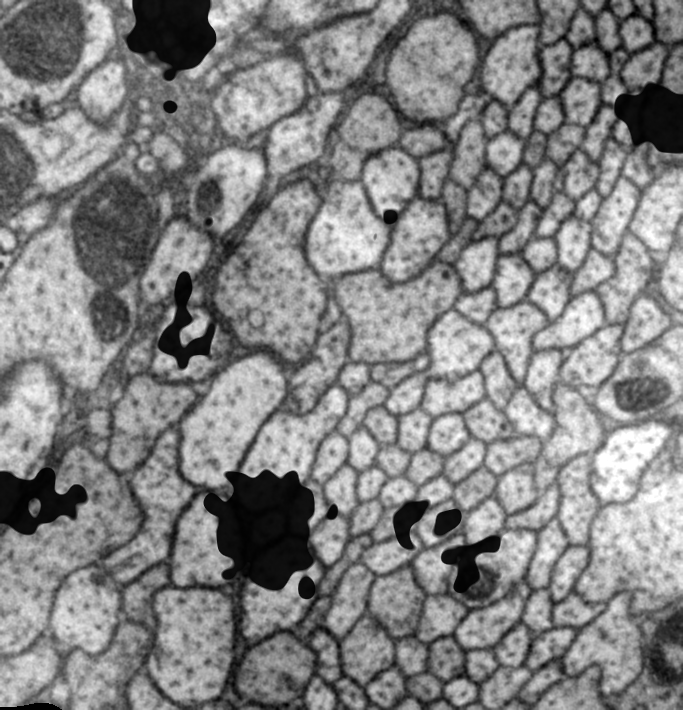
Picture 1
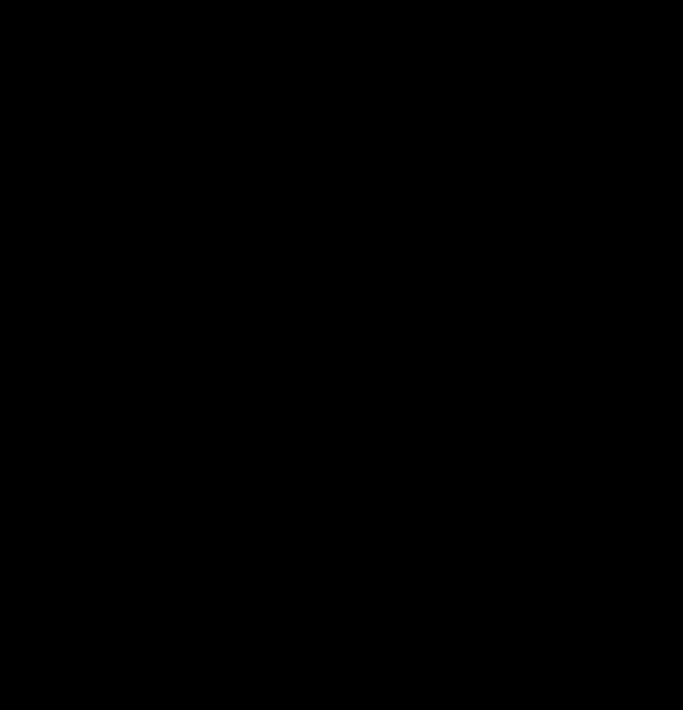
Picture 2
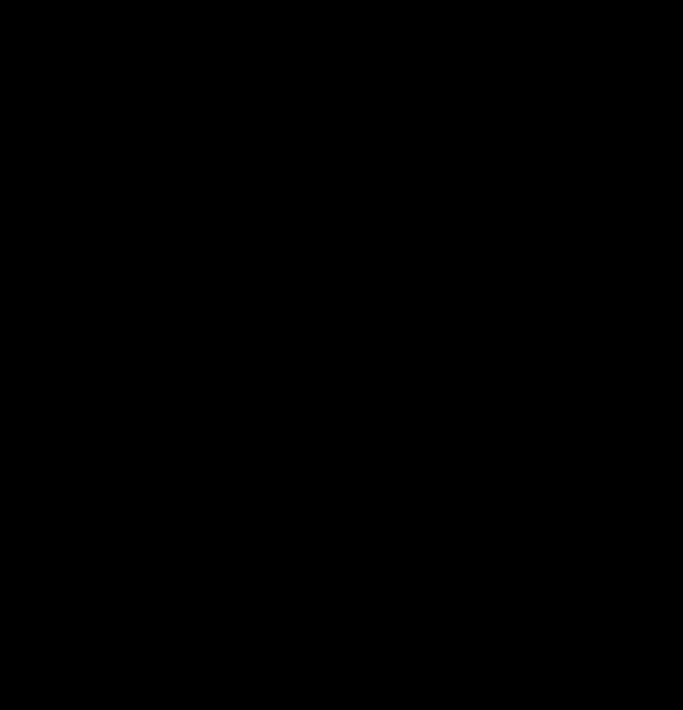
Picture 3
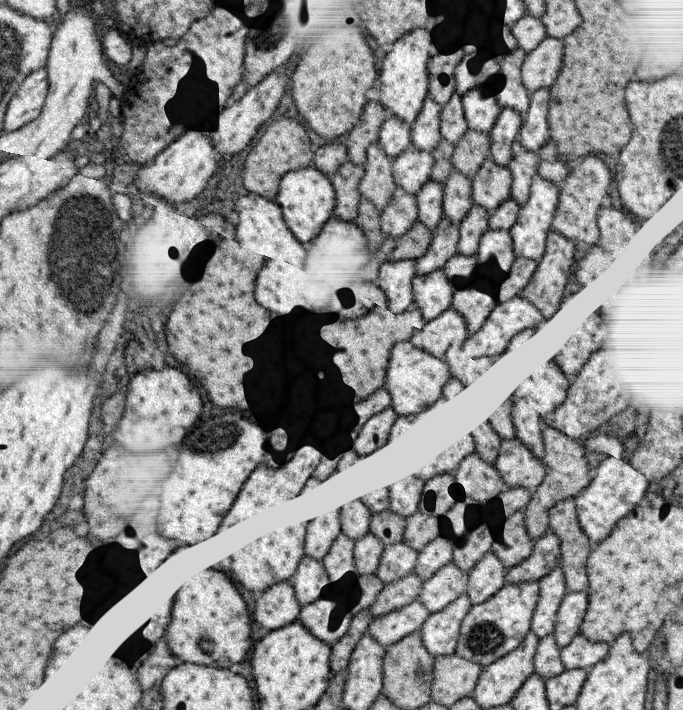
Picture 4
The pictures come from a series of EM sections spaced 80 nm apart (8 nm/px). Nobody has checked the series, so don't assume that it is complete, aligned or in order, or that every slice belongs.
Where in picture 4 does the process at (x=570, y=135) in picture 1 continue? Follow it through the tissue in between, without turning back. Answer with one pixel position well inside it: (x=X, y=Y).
(x=473, y=148)

